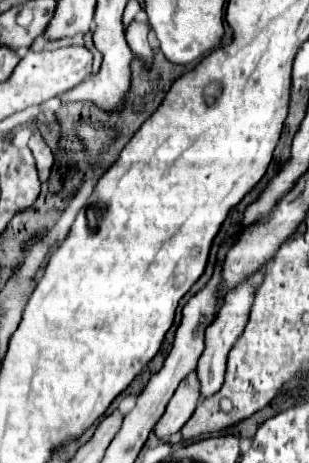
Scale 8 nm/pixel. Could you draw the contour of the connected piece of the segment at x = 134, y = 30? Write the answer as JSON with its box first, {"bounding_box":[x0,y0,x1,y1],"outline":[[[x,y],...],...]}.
{"bounding_box":[127,20,153,64],"outline":[[[133,20],[127,26],[127,42],[129,42],[133,54],[143,58],[143,62],[149,64],[153,60],[153,50],[147,42],[147,32],[149,32],[149,26],[145,22],[139,22],[139,20]]]}

